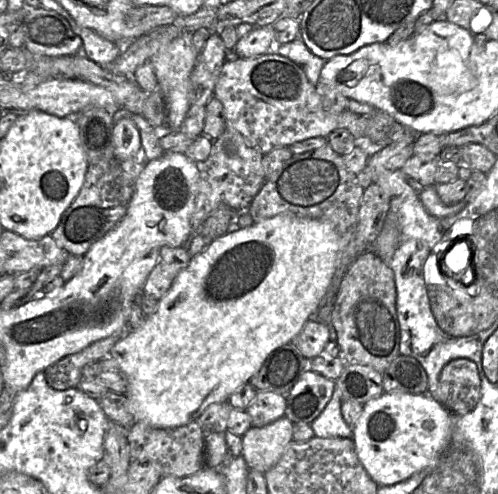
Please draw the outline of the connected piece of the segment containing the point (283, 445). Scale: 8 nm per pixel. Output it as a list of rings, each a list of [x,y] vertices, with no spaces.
[[[286,417],[262,426],[251,426],[242,435],[242,456],[249,469],[266,473],[293,440],[294,424]]]

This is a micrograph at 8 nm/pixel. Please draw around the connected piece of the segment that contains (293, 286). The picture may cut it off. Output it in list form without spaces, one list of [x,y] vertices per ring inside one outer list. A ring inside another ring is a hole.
[[[281,214],[214,239],[205,251],[192,257],[190,263],[177,274],[170,290],[159,300],[157,311],[146,316],[140,328],[132,329],[116,342],[109,353],[126,375],[128,386],[124,394],[129,398],[130,409],[136,421],[159,428],[175,428],[196,420],[210,404],[228,400],[236,389],[250,381],[273,351],[291,343],[305,324],[315,316],[330,290],[337,269],[339,269],[338,236],[333,226],[325,220]]]

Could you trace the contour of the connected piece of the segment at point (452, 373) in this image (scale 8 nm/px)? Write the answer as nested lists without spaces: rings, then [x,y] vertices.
[[[455,359],[441,371],[433,398],[456,416],[471,412],[481,397],[481,380],[474,362]]]

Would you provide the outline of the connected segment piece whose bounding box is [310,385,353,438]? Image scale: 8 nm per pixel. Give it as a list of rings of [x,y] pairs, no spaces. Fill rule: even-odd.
[[[335,385],[332,397],[322,413],[310,423],[315,437],[319,438],[352,438],[353,429],[345,422],[341,414],[343,396],[340,388]]]

